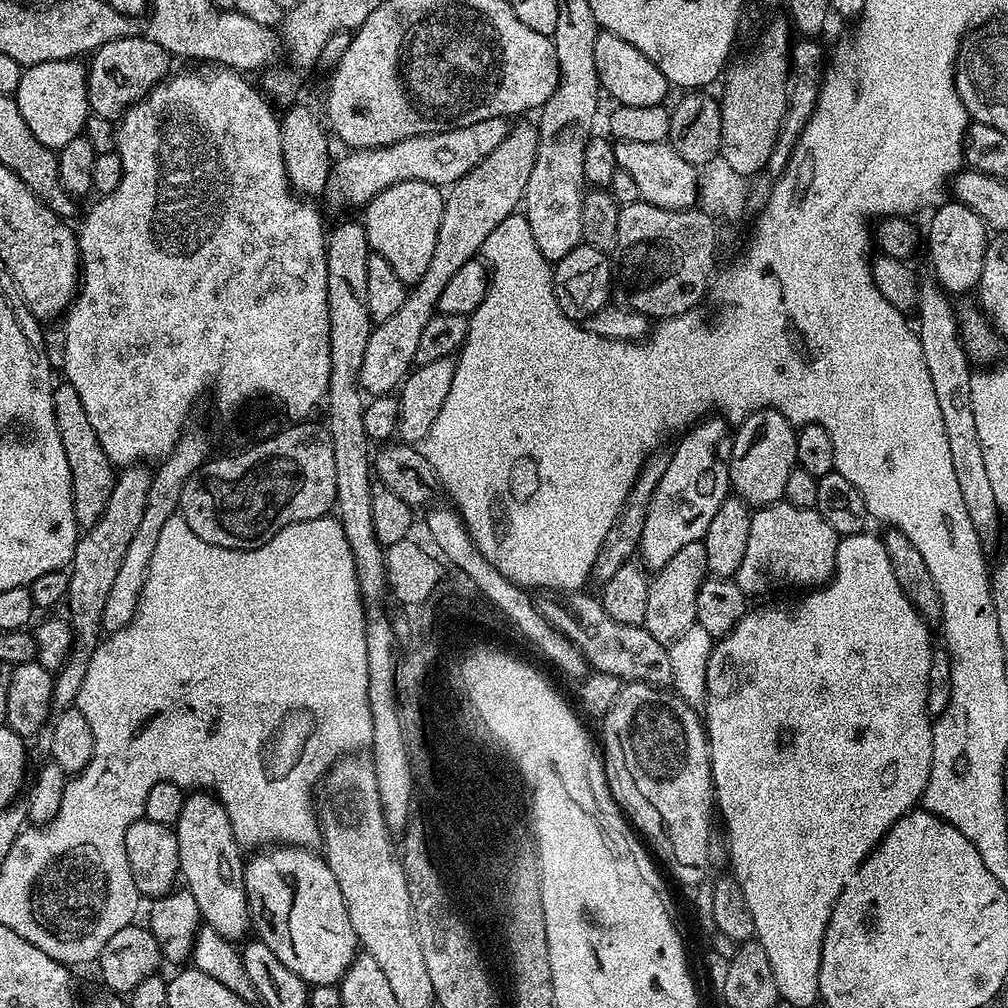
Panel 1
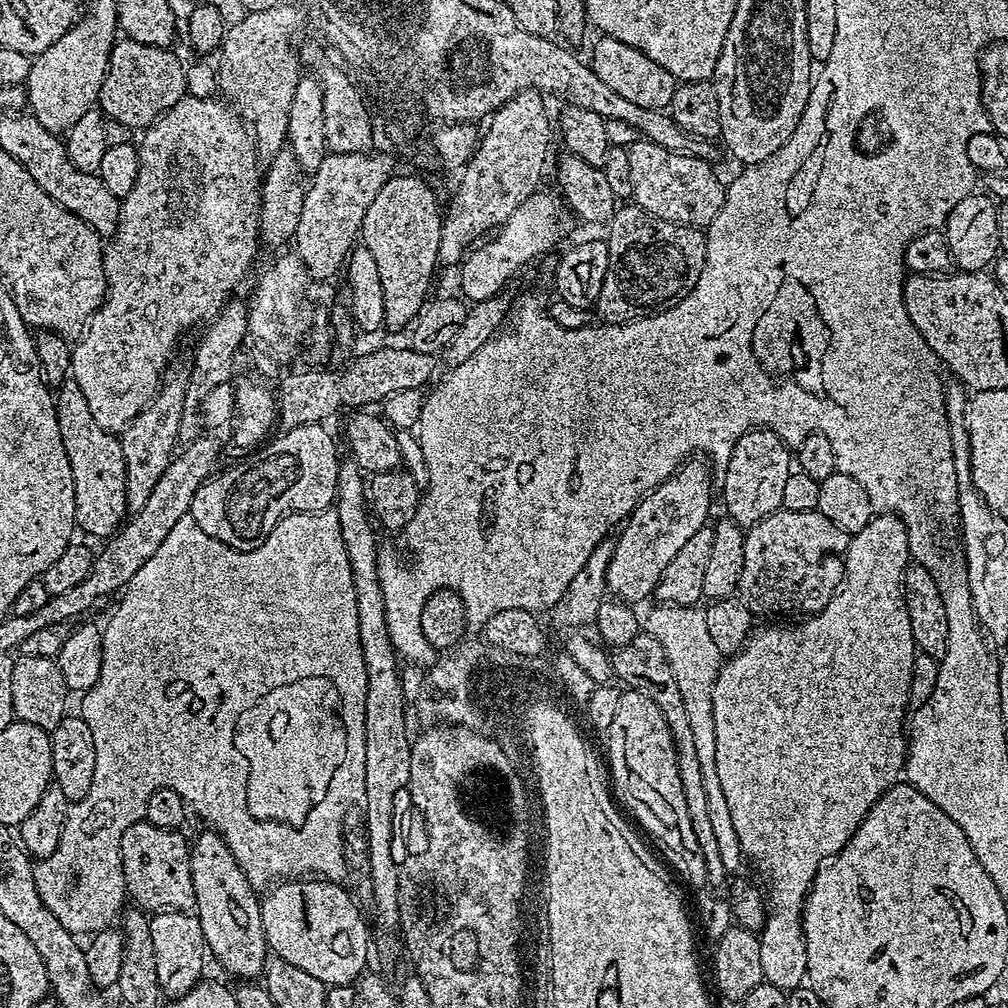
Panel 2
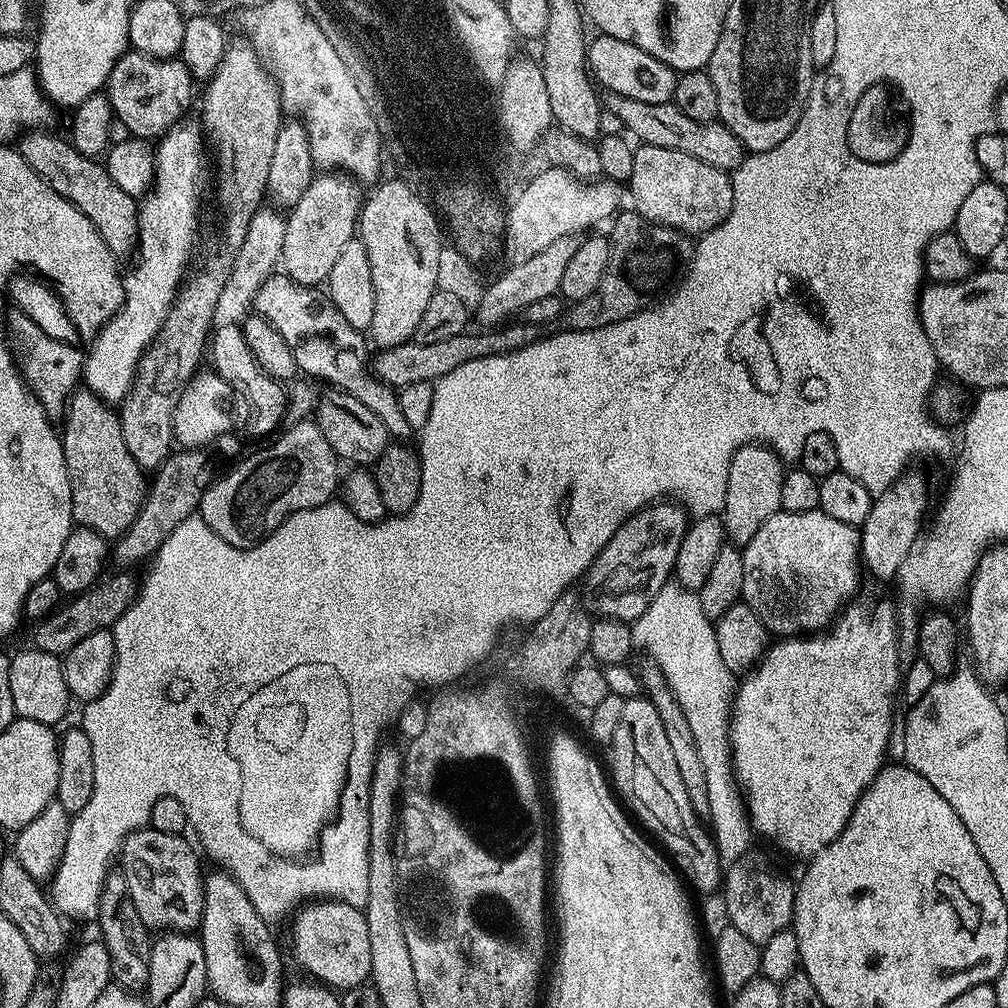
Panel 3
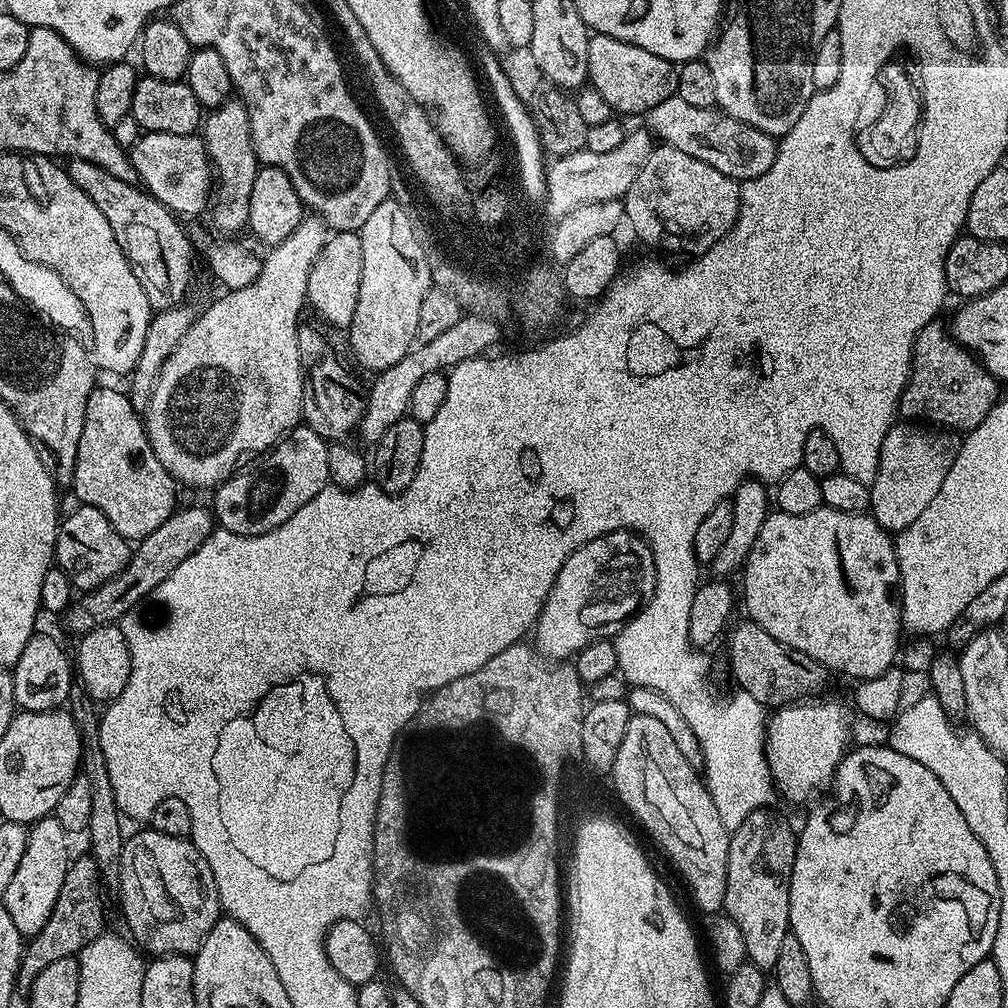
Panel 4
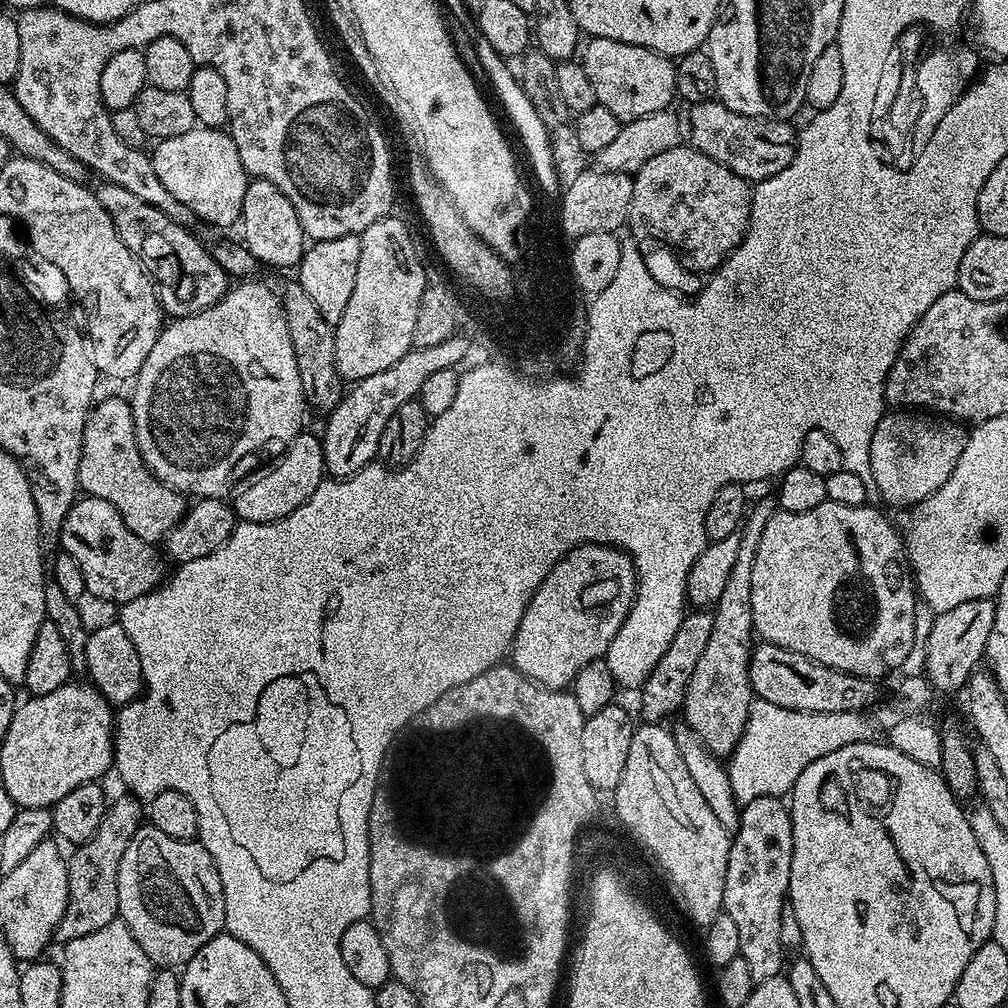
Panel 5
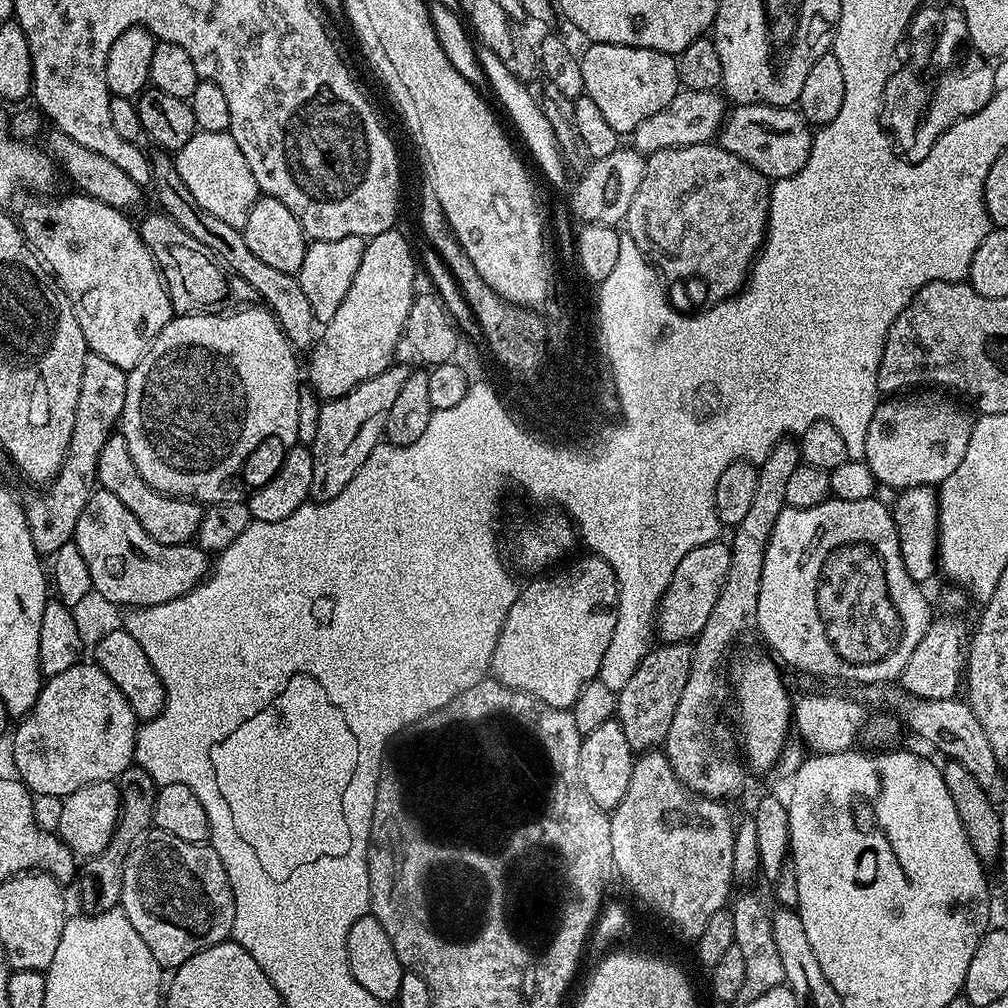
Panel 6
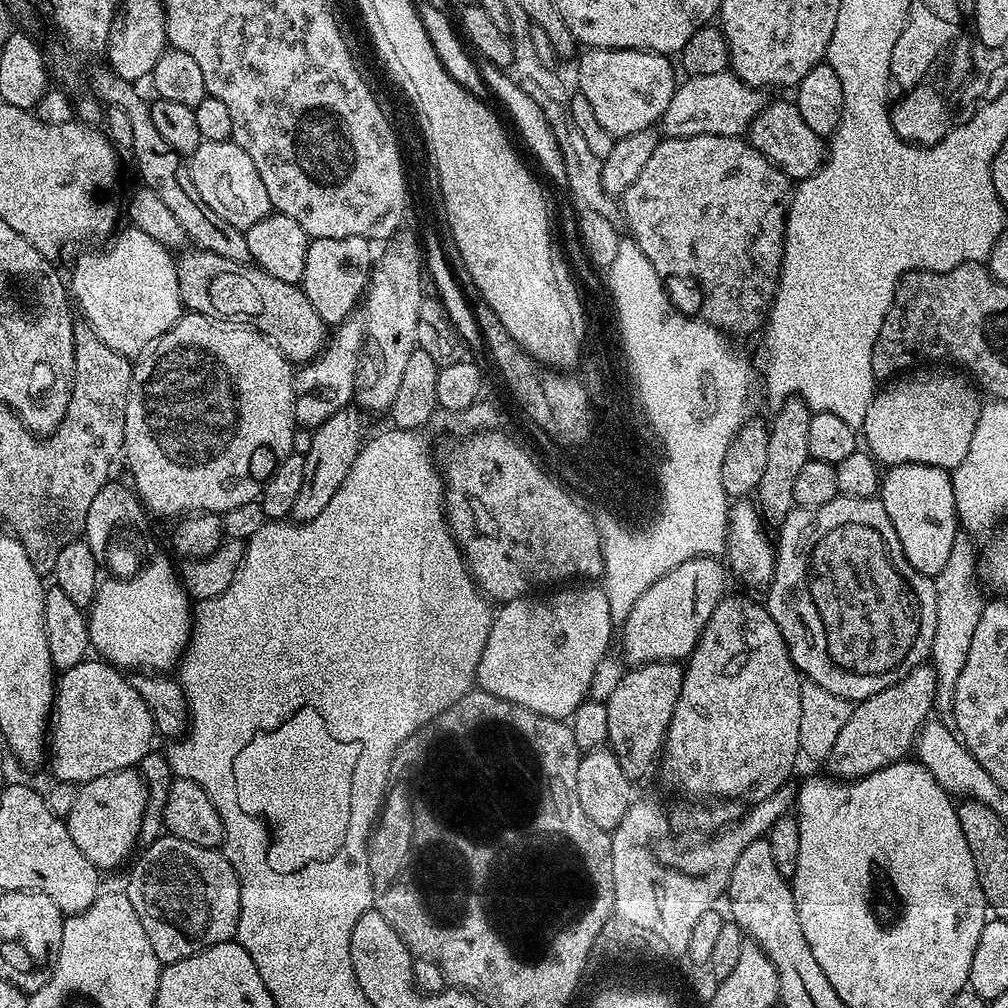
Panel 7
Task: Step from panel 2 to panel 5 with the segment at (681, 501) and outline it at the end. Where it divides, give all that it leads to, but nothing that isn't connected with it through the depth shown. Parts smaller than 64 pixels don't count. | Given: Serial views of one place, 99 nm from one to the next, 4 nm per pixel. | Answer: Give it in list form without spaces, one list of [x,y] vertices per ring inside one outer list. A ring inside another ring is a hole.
[[[579,544],[576,548],[571,548],[558,563],[552,567],[550,574],[546,574],[546,578],[538,586],[536,593],[530,598],[530,602],[526,606],[526,610],[522,614],[522,622],[518,622],[518,630],[512,639],[510,649],[511,667],[517,668],[528,680],[534,681],[535,684],[541,684],[544,688],[553,690],[564,690],[571,685],[574,677],[578,674],[578,670],[582,670],[582,666],[586,666],[590,662],[599,660],[609,655],[614,638],[625,627],[624,624],[629,623],[630,613],[633,611],[636,603],[636,565],[631,556],[627,552],[623,552],[621,548],[614,548],[611,544]]]

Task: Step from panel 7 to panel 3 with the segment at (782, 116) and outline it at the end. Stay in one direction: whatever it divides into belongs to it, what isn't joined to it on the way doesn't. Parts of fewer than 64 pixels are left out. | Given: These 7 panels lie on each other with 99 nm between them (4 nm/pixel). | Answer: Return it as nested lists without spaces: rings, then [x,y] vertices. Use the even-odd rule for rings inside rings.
[[[609,95],[607,99],[606,108],[621,119],[623,127],[640,144],[682,150],[710,166],[725,170],[734,170],[745,160],[746,145],[724,124],[690,118],[690,114],[686,114],[674,102],[667,104],[634,102],[634,98],[614,95]]]

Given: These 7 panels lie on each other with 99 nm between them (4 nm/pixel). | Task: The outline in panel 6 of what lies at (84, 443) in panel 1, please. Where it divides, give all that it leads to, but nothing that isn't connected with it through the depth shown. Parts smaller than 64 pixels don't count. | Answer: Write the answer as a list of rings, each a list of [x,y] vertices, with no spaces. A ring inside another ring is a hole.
[[[119,434],[109,435],[102,446],[102,454],[98,458],[96,479],[99,487],[110,490],[119,500],[142,522],[142,530],[163,544],[191,544],[198,534],[198,526],[202,526],[205,505],[192,498],[167,496],[151,488],[138,474],[138,466],[134,466],[134,458],[130,458],[130,446],[126,446],[126,438]]]

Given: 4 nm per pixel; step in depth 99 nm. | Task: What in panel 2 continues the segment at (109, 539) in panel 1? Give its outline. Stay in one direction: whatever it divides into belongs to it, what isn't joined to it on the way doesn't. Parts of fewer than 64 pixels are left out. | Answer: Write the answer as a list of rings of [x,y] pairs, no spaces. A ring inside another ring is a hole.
[[[169,363],[164,369],[160,390],[148,401],[148,407],[133,418],[131,424],[119,433],[122,454],[126,458],[126,496],[128,511],[135,514],[146,506],[158,478],[162,477],[173,460],[180,440],[180,423],[182,422],[183,402],[189,381],[189,365]]]

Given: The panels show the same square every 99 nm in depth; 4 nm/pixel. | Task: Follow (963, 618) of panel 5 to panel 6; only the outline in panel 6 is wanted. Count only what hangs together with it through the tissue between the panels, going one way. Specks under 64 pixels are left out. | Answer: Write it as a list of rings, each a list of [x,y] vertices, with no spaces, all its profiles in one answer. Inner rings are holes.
[[[933,619],[898,678],[905,693],[920,699],[953,699],[957,695],[956,686],[959,682],[961,685],[966,672],[966,645],[969,640],[970,628],[962,621]]]

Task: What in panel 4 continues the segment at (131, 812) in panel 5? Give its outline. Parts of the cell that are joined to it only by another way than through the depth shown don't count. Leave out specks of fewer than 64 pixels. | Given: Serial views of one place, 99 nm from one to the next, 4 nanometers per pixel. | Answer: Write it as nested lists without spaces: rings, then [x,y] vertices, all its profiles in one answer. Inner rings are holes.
[[[85,854],[78,859],[76,857],[69,863],[66,878],[63,879],[62,890],[59,891],[58,902],[55,903],[54,910],[51,911],[50,918],[45,926],[34,937],[31,937],[25,945],[24,955],[20,959],[20,973],[17,976],[17,987],[21,991],[28,991],[32,987],[33,980],[56,959],[76,956],[81,949],[100,936],[105,929],[104,925],[104,900],[102,898],[104,886],[100,877],[96,859]]]

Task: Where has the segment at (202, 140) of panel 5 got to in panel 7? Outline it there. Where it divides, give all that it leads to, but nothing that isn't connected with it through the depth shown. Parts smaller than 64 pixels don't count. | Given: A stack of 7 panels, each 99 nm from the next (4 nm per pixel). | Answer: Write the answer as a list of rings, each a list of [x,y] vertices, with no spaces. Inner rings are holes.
[[[235,140],[201,142],[187,161],[187,166],[194,178],[194,186],[198,186],[198,194],[202,194],[202,202],[206,202],[206,206],[210,206],[210,210],[225,222],[230,222],[230,226],[246,230],[254,226],[254,222],[273,215],[270,194],[266,194],[266,186],[262,186],[262,178],[258,178],[258,170],[254,162],[250,162],[250,154],[242,150]]]

